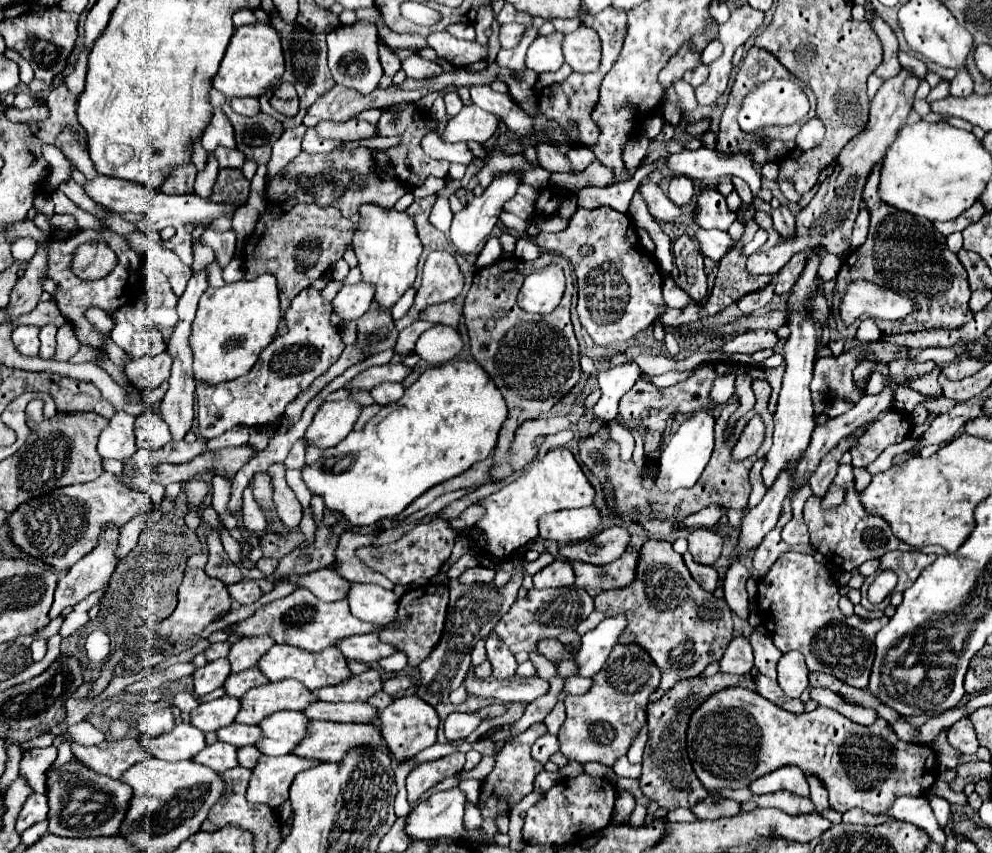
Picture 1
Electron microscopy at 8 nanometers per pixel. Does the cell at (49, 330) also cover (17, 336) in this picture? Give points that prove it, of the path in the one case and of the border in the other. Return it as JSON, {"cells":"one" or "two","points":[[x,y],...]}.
{"cells":"two","points":[[38,359],[40,348],[39,326]]}

